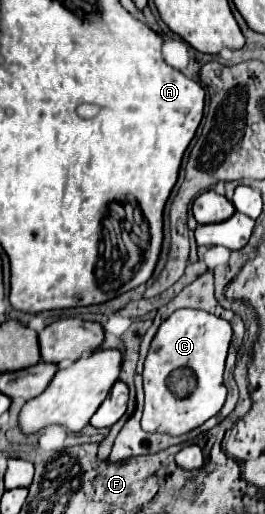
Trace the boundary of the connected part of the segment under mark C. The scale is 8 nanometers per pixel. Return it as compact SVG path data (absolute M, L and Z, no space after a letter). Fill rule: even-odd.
M178 309L174 311L154 335L146 361L144 361L144 415L142 415L142 429L148 433L168 433L168 435L182 435L204 421L220 413L226 401L226 387L224 387L224 363L228 345L232 339L232 327L228 321L198 309ZM178 367L188 367L196 373L196 389L186 397L178 399L168 393L168 373Z

